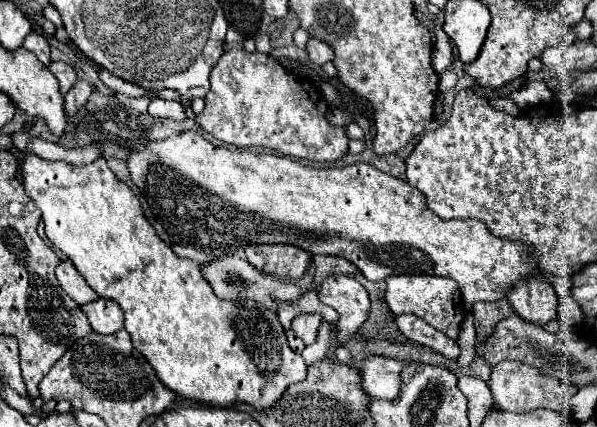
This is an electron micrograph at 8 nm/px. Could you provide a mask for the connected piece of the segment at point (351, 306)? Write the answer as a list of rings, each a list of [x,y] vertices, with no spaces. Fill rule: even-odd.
[[[329,276],[319,288],[319,300],[339,312],[339,344],[345,344],[369,316],[369,294],[353,278]]]

